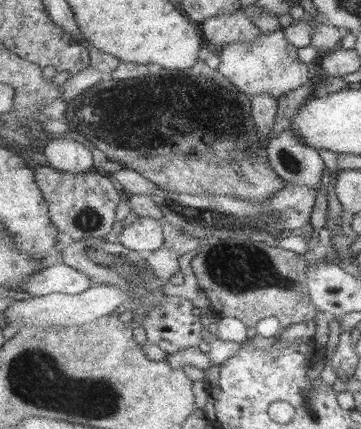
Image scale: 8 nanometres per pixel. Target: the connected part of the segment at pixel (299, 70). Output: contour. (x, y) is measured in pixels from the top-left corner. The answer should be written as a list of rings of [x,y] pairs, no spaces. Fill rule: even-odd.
[[[281,26],[280,28],[275,32],[262,34],[252,44],[228,45],[221,53],[221,62],[217,70],[230,79],[238,90],[252,96],[269,93],[274,95],[274,98],[280,98],[306,85],[306,82],[310,80],[310,71],[308,71],[310,67],[300,63],[298,48],[290,44],[285,37],[285,30]]]

